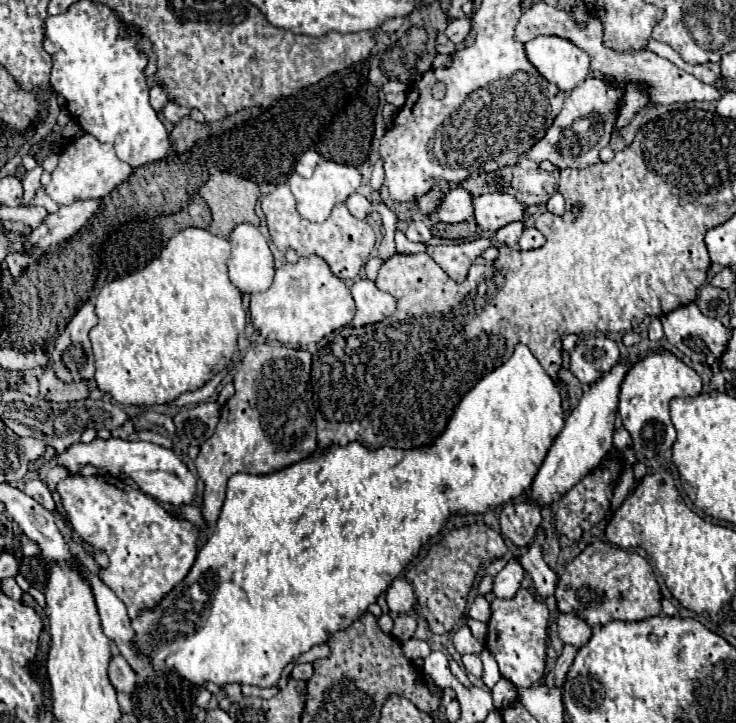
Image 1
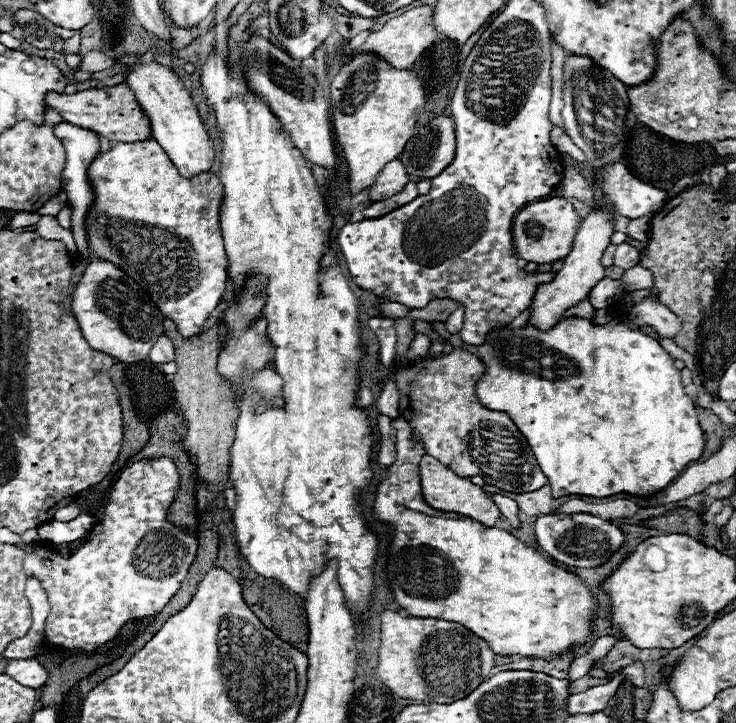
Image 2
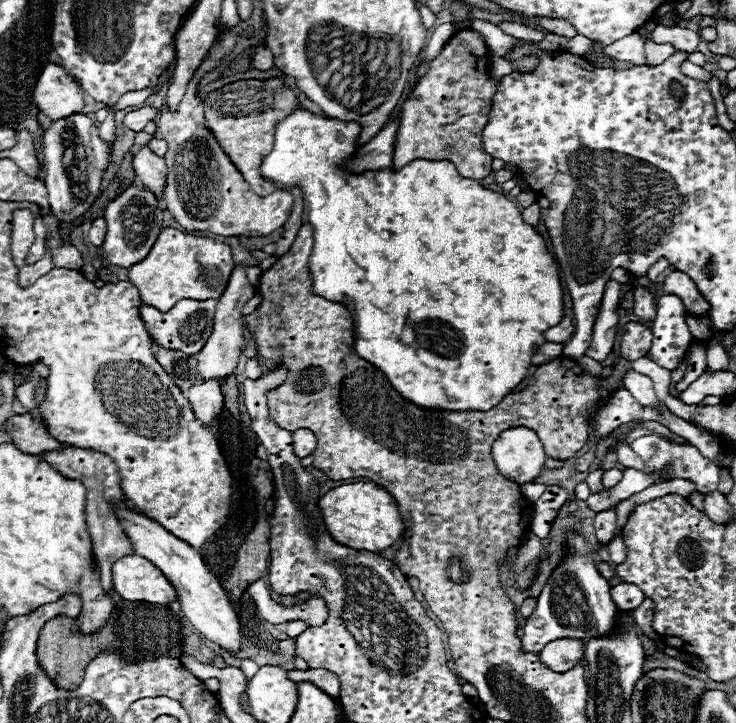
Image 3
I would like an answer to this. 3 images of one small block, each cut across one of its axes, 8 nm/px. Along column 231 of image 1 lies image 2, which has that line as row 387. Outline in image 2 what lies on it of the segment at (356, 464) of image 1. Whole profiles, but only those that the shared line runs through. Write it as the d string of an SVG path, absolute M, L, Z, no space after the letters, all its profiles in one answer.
M616 318L608 322L606 326L596 326L586 320L562 320L554 326L550 332L540 332L536 328L518 328L518 330L508 330L500 328L498 332L492 332L488 342L478 346L480 360L486 364L486 374L478 384L478 398L480 402L496 412L508 412L512 422L520 428L524 438L528 440L538 466L548 478L548 484L552 488L554 498L570 496L570 494L580 494L580 496L594 496L594 498L606 498L612 494L632 494L632 496L650 496L660 490L664 490L690 462L698 460L706 448L706 432L698 424L698 414L696 414L696 404L690 396L686 396L684 386L680 382L680 370L674 368L674 358L662 350L658 340L642 334L636 326L628 324L624 318Z

